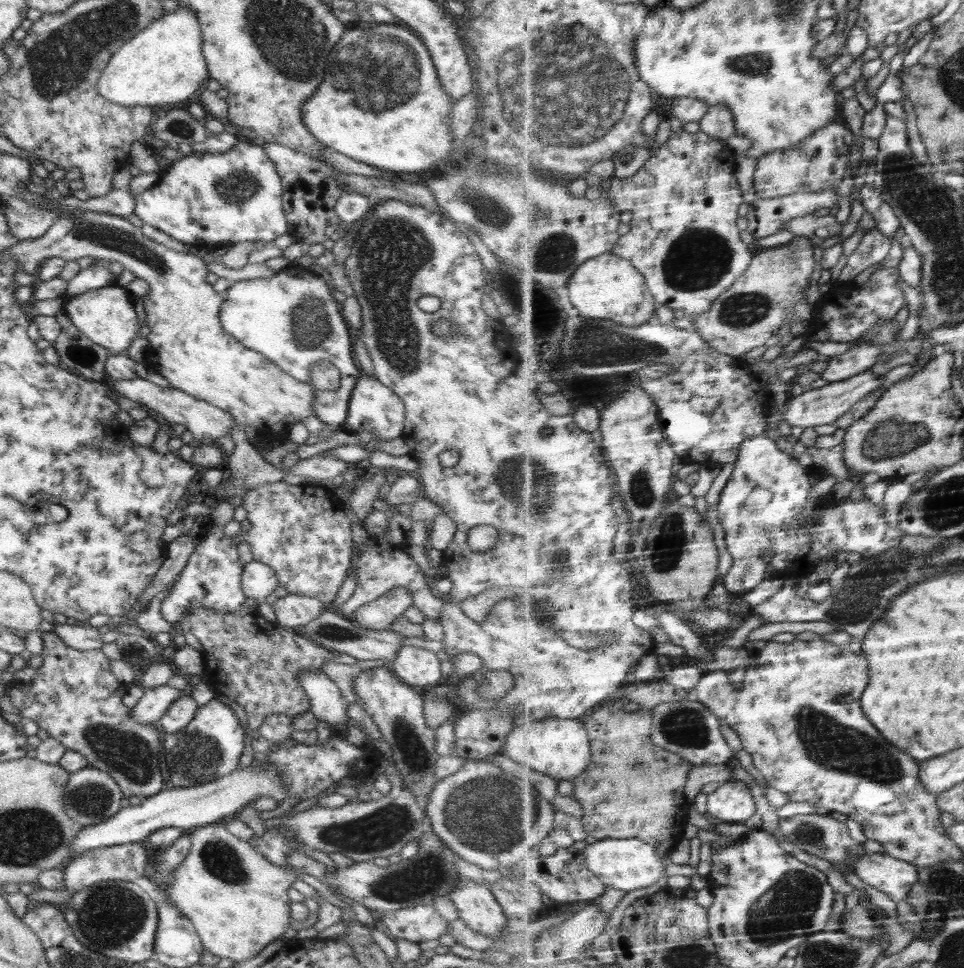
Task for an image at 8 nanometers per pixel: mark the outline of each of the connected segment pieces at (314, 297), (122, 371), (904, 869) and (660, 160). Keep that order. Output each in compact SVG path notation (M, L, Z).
M306 262L294 263L286 269L274 273L270 278L254 278L252 280L238 280L228 287L224 294L224 301L220 305L220 322L222 328L230 336L234 336L242 346L254 350L274 362L278 368L282 368L286 374L296 378L298 382L310 385L310 365L322 359L328 360L341 371L341 388L332 392L324 390L314 390L312 400L312 411L318 420L332 428L340 428L345 424L348 411L348 402L351 392L356 385L358 377L362 376L354 364L352 358L352 342L345 316L342 313L338 301L334 299L332 285L322 277L315 274Z
M110 354L105 362L106 372L113 380L134 380L140 378L149 380L162 388L171 388L170 382L160 373L156 372L150 362L137 362L130 359L127 354Z
M870 852L858 858L853 868L864 883L887 893L896 903L906 901L912 886L919 882L918 867L886 852Z
M682 129L680 133L673 133L654 152L636 176L626 180L614 177L612 180L609 198L616 210L634 214L631 231L620 239L613 253L632 261L644 274L659 305L666 305L674 311L682 309L694 319L710 311L712 303L731 289L750 267L756 250L742 240L738 228L738 210L745 192L737 174L739 163L740 156L722 139L702 130L690 133Z

